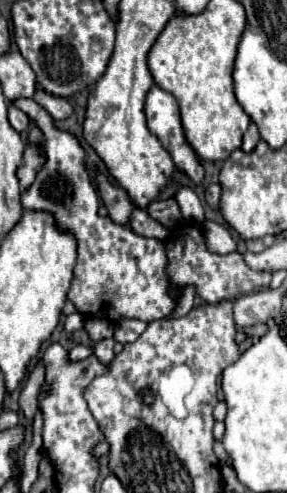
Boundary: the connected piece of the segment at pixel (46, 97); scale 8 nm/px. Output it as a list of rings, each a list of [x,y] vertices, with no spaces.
[[[37,88],[37,92],[35,92],[35,96],[33,96],[33,100],[37,102],[37,104],[41,104],[55,120],[63,120],[63,118],[67,118],[73,110],[71,110],[71,106],[69,106],[69,102],[65,100],[65,98],[57,98],[57,96],[51,96],[51,94],[47,94],[47,92],[43,92],[41,88]]]

